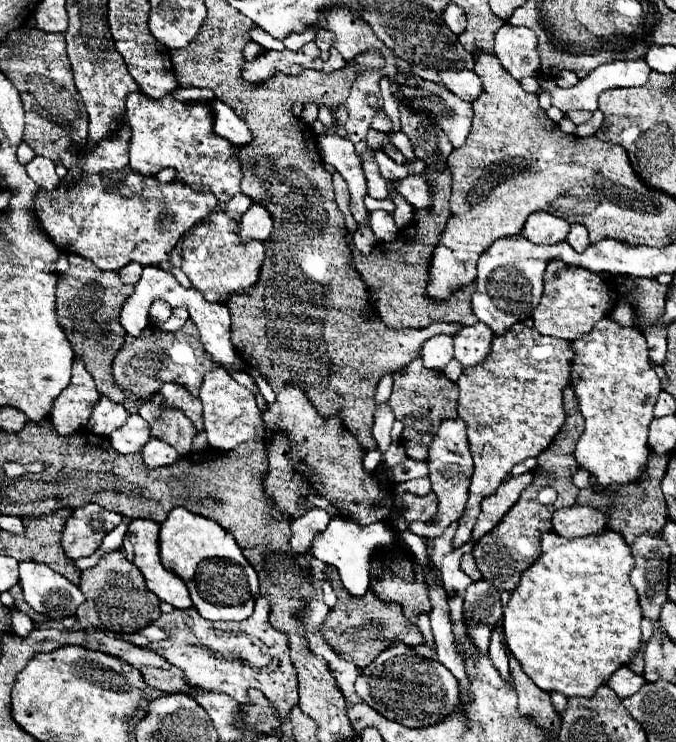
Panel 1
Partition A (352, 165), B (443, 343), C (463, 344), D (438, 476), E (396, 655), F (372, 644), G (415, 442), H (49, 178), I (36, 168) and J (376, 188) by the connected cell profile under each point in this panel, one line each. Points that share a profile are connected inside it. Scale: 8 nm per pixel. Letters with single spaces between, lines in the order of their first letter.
A
B
C
D
E
F
G
H I
J

